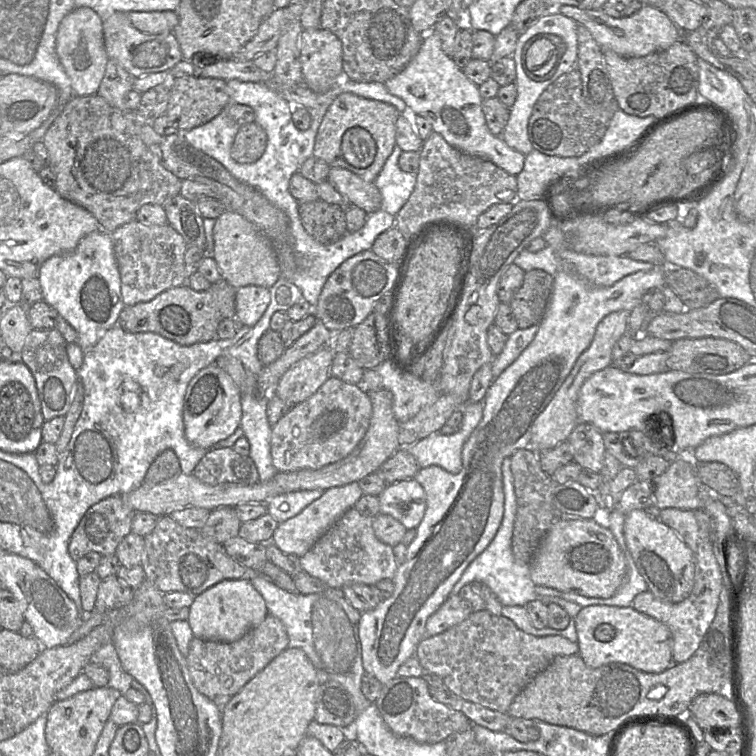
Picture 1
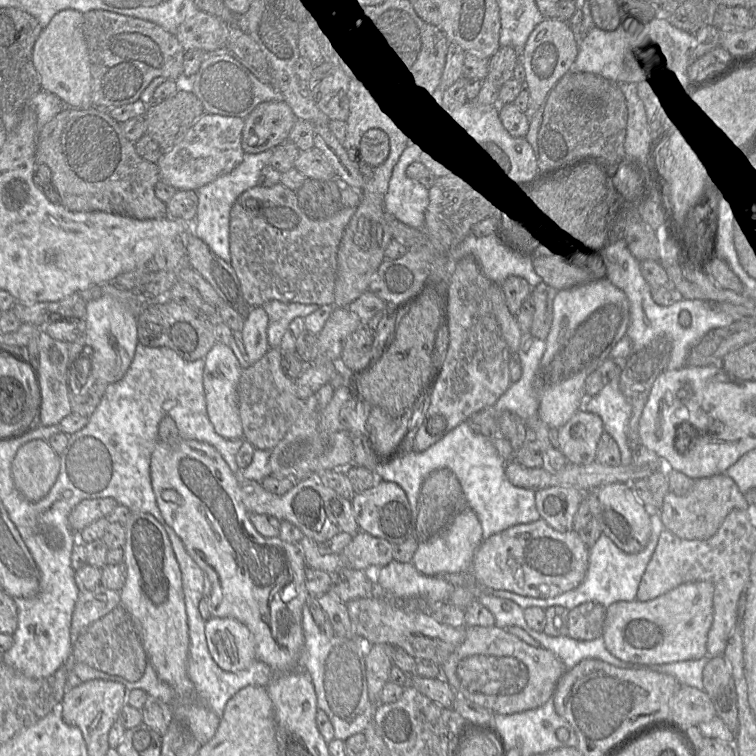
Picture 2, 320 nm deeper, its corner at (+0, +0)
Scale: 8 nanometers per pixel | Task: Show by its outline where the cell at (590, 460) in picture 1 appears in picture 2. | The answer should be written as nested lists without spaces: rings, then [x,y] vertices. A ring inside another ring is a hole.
[[[577,410],[568,422],[557,430],[557,440],[568,463],[587,465],[594,462],[603,432],[603,422],[599,415]]]

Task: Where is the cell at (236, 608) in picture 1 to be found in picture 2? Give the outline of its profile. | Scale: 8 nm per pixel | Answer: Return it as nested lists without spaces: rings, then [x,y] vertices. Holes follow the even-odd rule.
[[[209,618],[205,637],[212,658],[225,671],[244,670],[257,660],[251,632],[234,618]]]

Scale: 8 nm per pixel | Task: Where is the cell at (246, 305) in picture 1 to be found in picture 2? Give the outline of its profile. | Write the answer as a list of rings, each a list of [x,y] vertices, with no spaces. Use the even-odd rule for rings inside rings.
[[[262,306],[255,307],[244,322],[242,338],[247,361],[253,365],[270,349],[267,340],[268,315]]]

